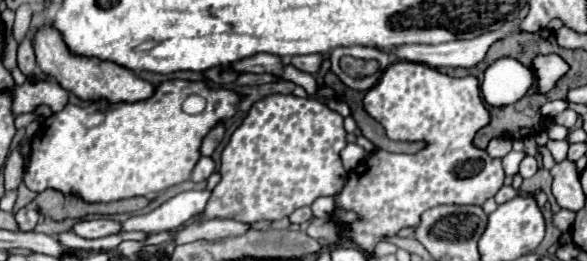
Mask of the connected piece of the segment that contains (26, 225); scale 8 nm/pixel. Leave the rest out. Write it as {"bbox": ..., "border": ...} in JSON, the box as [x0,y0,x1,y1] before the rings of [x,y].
{"bbox":[16,204,40,232],"border":[[[30,204],[30,206],[26,206],[26,208],[22,208],[22,210],[18,212],[16,222],[18,222],[18,228],[20,228],[20,230],[30,232],[30,230],[34,230],[38,218],[40,218],[38,210],[34,210],[34,204]]]}

